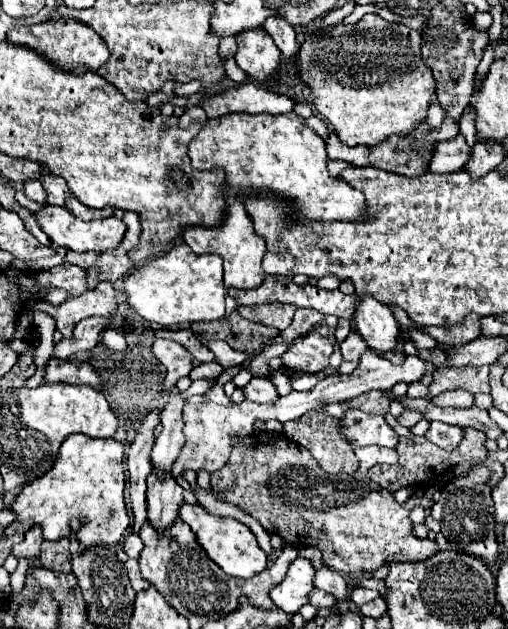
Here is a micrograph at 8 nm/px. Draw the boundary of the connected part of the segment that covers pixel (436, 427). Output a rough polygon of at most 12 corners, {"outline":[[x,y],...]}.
{"outline":[[432,421],[426,439],[442,449],[458,447],[463,428]]}

